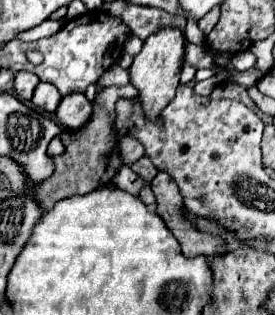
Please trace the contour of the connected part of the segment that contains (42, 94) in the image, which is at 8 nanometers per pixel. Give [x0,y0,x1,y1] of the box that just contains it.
[31,82,63,112]

